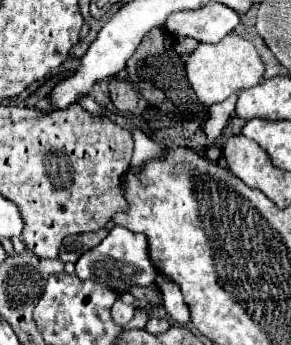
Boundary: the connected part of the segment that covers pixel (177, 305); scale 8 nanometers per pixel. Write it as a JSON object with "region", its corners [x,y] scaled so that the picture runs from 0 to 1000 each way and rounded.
{"region":[[[540,797],[533,820],[560,843],[560,890],[574,901],[574,919],[588,930],[615,936],[615,942],[649,942],[656,936],[656,907],[649,907],[649,890],[636,884],[636,872],[629,872],[629,855],[622,855],[615,832],[560,797]]]}

